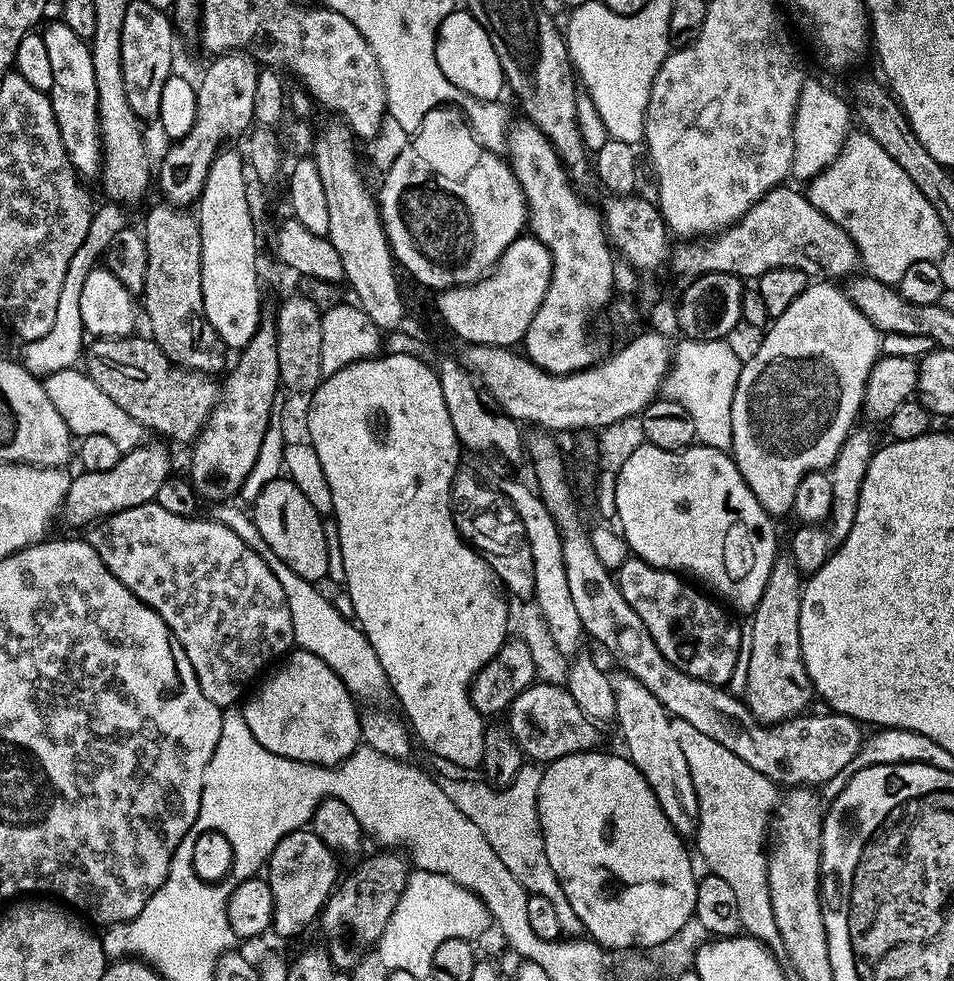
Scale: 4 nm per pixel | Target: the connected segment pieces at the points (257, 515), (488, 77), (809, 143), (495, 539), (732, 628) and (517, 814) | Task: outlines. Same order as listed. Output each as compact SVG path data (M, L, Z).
M271 480L251 505L250 515L277 558L284 560L299 578L320 582L327 577L327 546L322 516L292 480Z
M454 10L442 22L440 31L436 33L436 57L442 74L446 74L446 78L466 94L479 100L501 99L500 91L503 93L506 85L498 54L494 54L490 34L486 34L484 27L467 10Z
M805 79L794 114L794 158L791 171L791 175L797 176L801 182L813 180L822 169L835 162L850 131L850 108L845 101L844 104L822 81Z
M465 470L457 471L456 479L452 482L452 520L456 523L456 530L483 556L486 563L496 573L496 579L513 597L528 598L532 596L534 586L534 560L530 554L530 542L526 538L526 526L518 518L514 506L495 487L479 484L470 473Z
M628 558L628 561L621 566L620 576L618 572L618 583L626 602L630 602L638 618L646 622L646 630L650 630L650 638L654 638L658 650L662 650L664 657L675 668L708 684L724 686L729 683L727 680L736 672L736 663L739 660L741 663L742 660L742 640L740 644L739 626L727 616L729 613L715 599L709 598L703 591L695 592L691 588L693 585L677 573L667 572L664 568L655 568L646 561L635 558Z
M525 763L518 770L514 782L508 788L494 788L487 782L476 780L443 781L442 787L446 798L482 830L482 838L494 846L494 854L502 858L502 866L518 878L518 882L529 894L550 898L558 918L562 922L565 934L580 934L584 932L584 924L574 914L574 906L570 906L570 898L566 898L566 890L562 890L562 882L558 882L558 874L550 866L550 858L546 858L544 831L540 829L538 814L538 786L540 785L541 769L535 763Z

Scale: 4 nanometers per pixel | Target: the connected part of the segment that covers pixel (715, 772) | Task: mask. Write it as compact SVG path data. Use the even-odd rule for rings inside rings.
M673 719L672 729L674 738L678 738L678 746L682 746L686 766L690 766L694 794L698 794L694 841L701 858L708 863L707 871L724 879L734 890L741 929L773 952L781 953L783 944L770 906L766 849L770 840L770 817L778 803L777 785L758 774L754 766L746 766L738 754L730 754L730 750L714 742L714 738L698 734L690 722Z

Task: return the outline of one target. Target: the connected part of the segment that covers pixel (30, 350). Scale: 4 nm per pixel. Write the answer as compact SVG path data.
M104 202L101 208L97 207L93 211L90 230L82 246L74 250L74 258L70 258L70 266L66 266L66 279L62 282L62 290L58 297L58 314L54 318L54 326L50 326L50 334L37 340L29 340L23 345L22 364L33 376L45 378L44 376L50 375L51 372L60 372L63 368L70 367L75 360L77 363L81 359L86 348L86 333L82 322L82 282L86 282L89 273L97 267L98 259L108 251L114 234L118 234L118 230L126 227L124 212L120 208L123 207L119 203Z

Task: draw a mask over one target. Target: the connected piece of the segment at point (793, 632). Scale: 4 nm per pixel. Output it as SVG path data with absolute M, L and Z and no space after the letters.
M777 555L774 566L770 570L770 578L766 582L766 590L762 590L762 598L756 611L751 613L752 641L746 644L746 664L748 673L744 676L744 692L748 709L761 724L780 724L783 720L791 720L793 716L801 715L804 708L814 700L814 689L808 671L802 658L798 618L800 617L800 593L802 591L802 574L796 569L796 563L791 555Z

